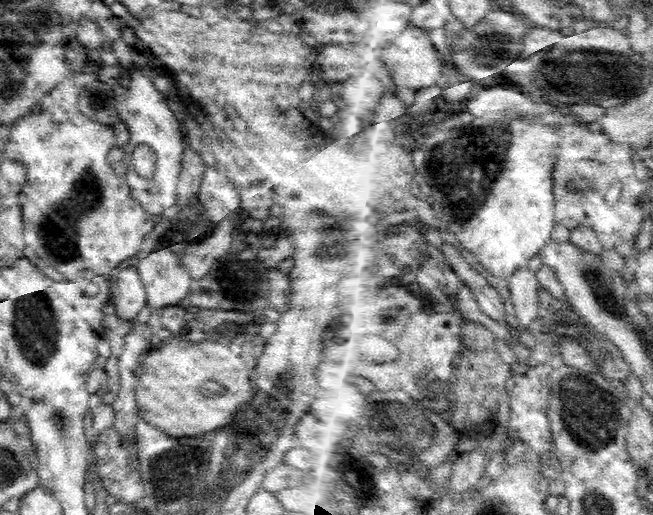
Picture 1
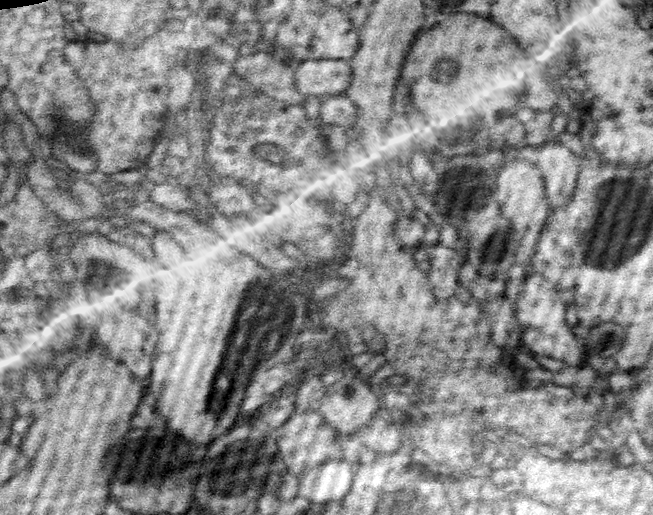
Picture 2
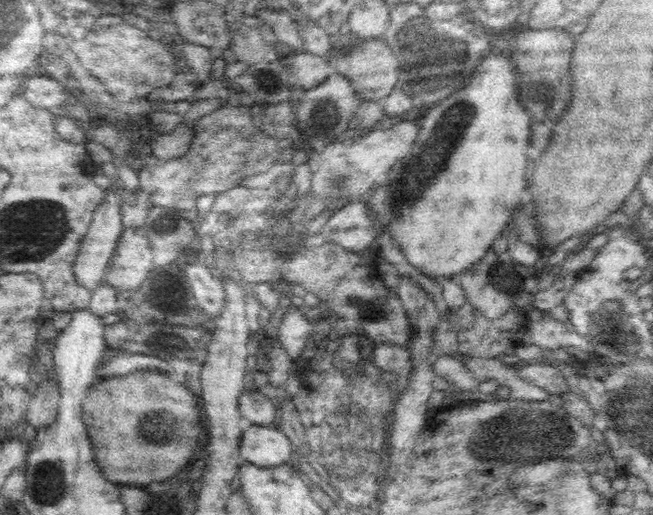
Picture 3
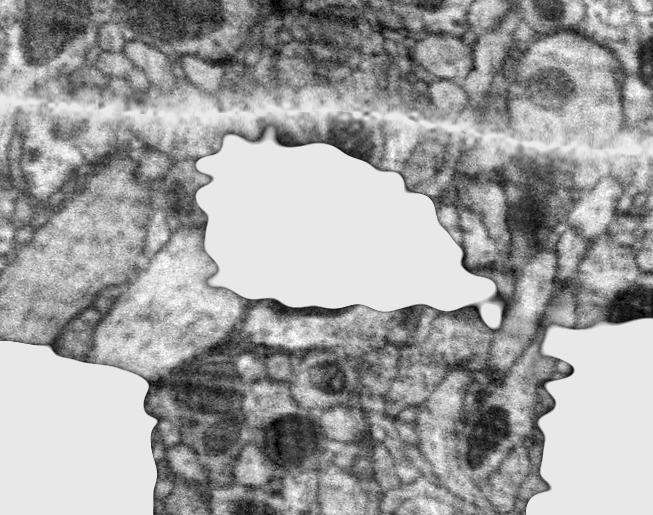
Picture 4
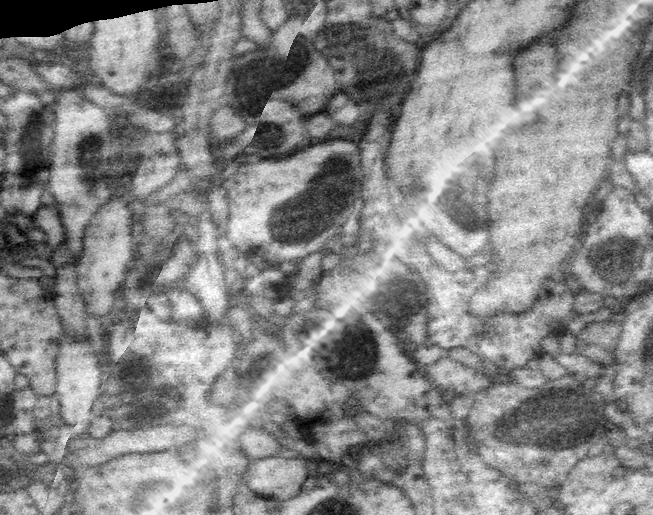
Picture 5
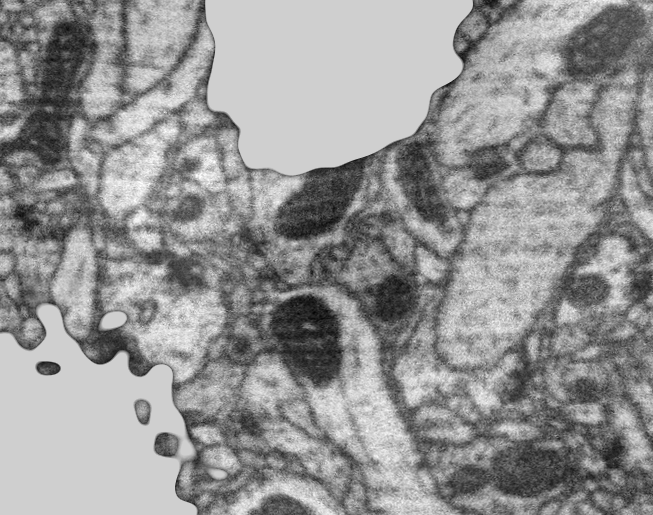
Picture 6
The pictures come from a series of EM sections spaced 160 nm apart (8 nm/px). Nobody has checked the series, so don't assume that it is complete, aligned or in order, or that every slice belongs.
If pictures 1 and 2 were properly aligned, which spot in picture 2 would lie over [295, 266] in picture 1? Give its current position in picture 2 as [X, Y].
[406, 210]

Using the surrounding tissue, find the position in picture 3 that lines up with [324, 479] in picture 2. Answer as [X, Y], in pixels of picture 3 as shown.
[368, 39]

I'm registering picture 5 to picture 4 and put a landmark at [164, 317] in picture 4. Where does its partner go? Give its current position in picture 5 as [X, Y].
[441, 135]

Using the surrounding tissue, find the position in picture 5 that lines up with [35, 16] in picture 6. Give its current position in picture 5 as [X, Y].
[1, 85]

